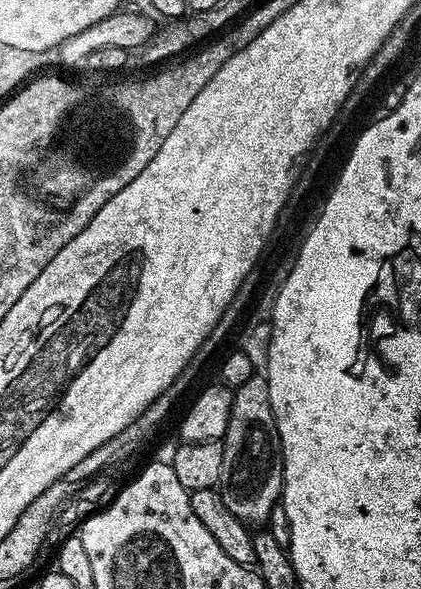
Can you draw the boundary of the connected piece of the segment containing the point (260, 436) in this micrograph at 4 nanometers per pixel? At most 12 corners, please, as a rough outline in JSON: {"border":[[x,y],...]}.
{"border":[[267,376],[234,390],[222,503],[263,526],[284,491]]}

